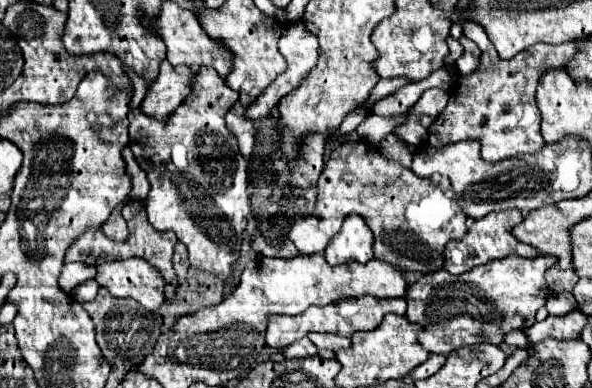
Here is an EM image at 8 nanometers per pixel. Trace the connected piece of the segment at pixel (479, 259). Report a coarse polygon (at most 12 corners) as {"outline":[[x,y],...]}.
{"outline":[[518,209],[475,219],[445,247],[445,269],[461,275],[511,253],[537,257],[513,237]]}

